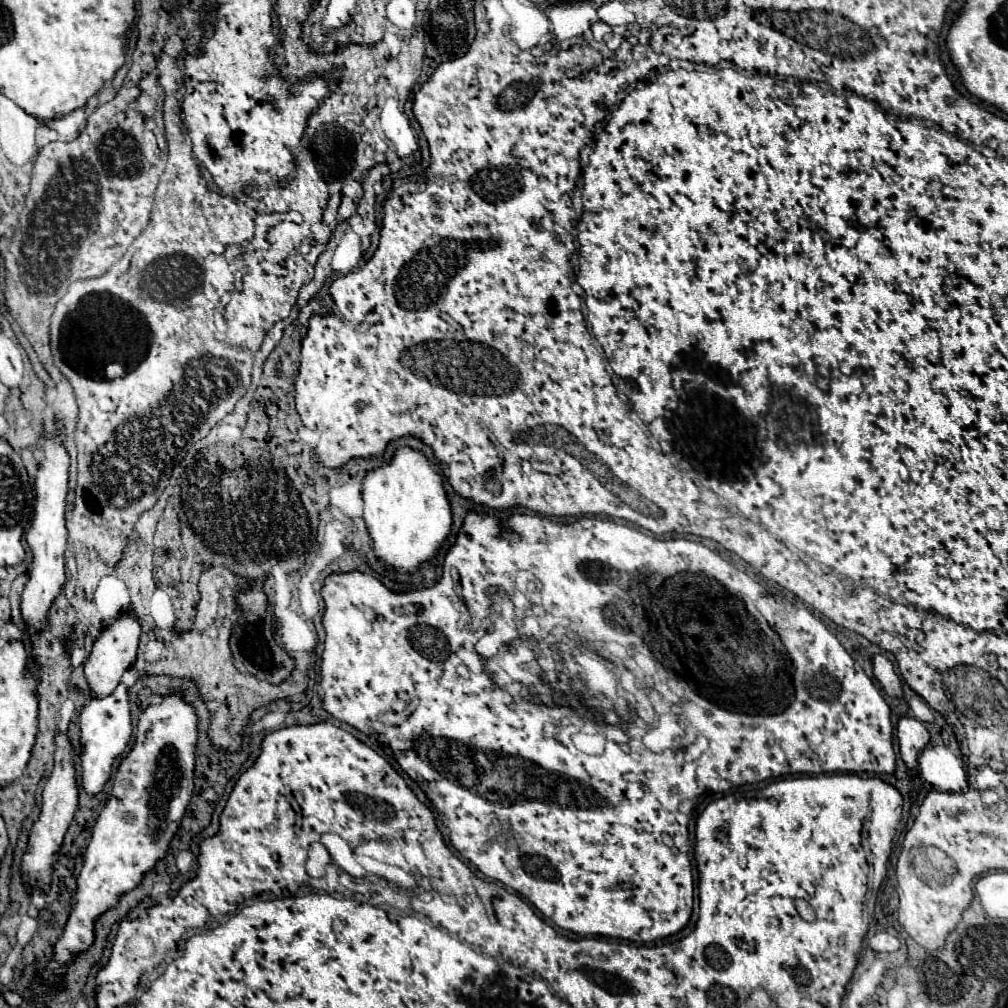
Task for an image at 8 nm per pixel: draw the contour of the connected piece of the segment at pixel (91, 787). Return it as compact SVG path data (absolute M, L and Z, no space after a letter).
M124 683L116 687L116 691L104 699L90 699L80 713L80 767L82 767L82 787L88 795L98 795L106 781L112 775L112 767L118 757L128 747L132 737L132 721L130 721L130 703L128 689Z

